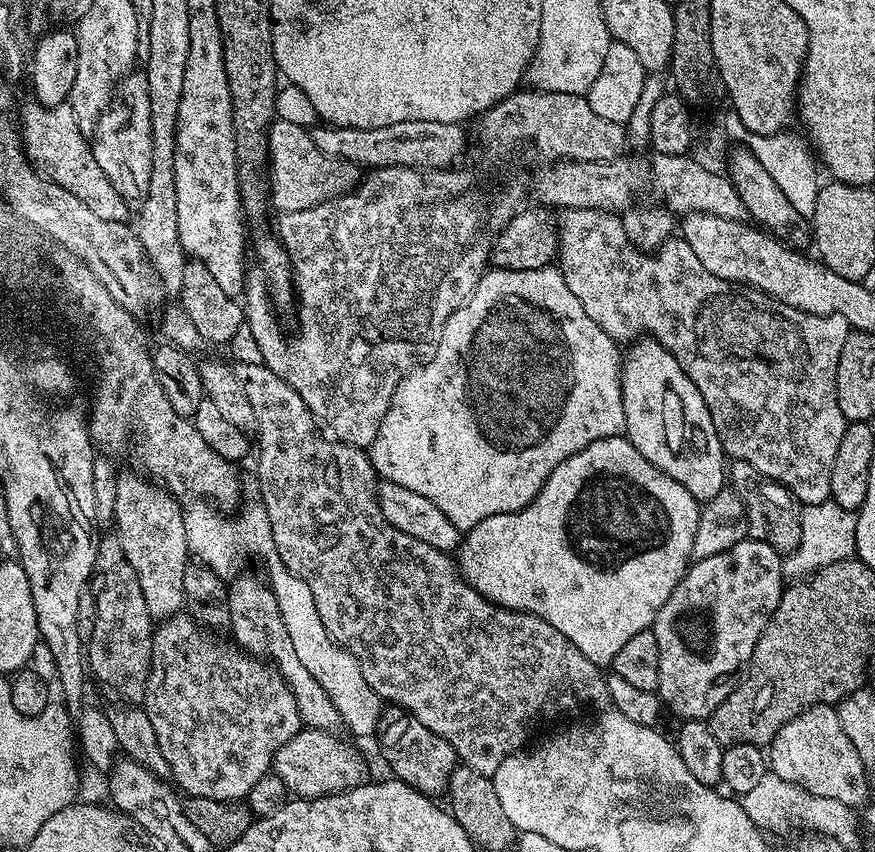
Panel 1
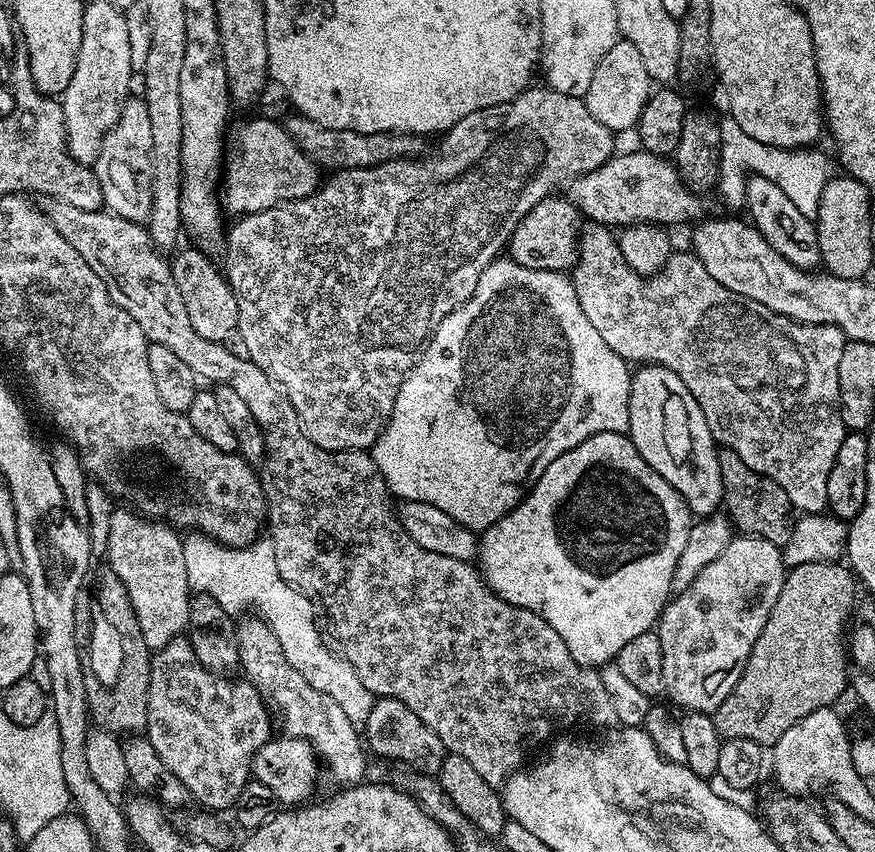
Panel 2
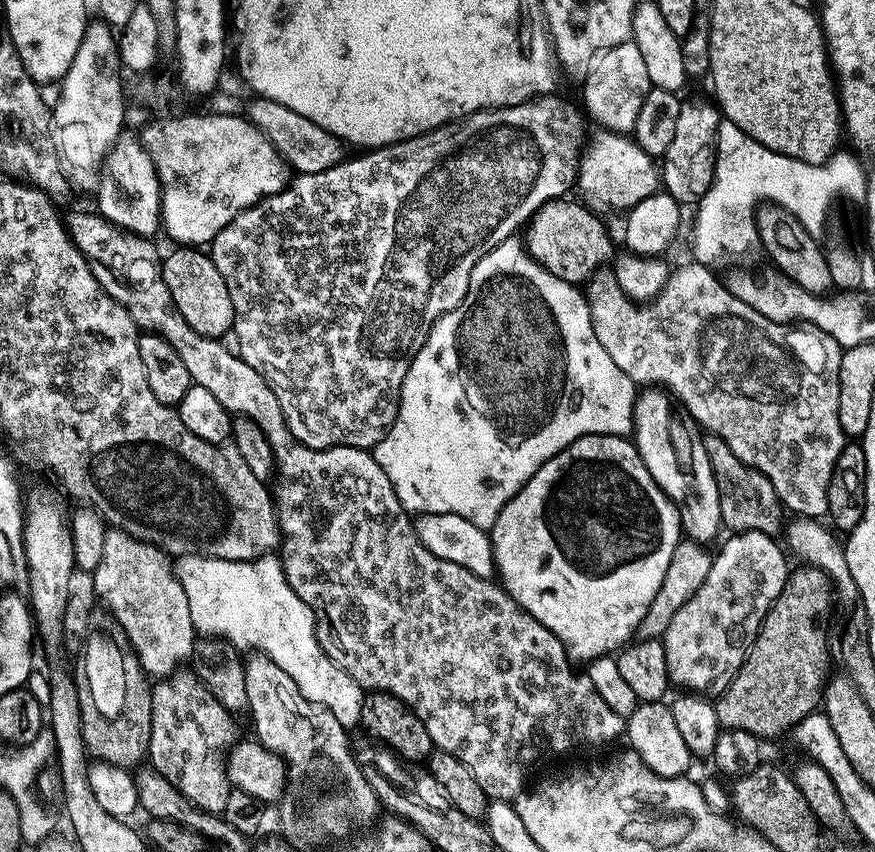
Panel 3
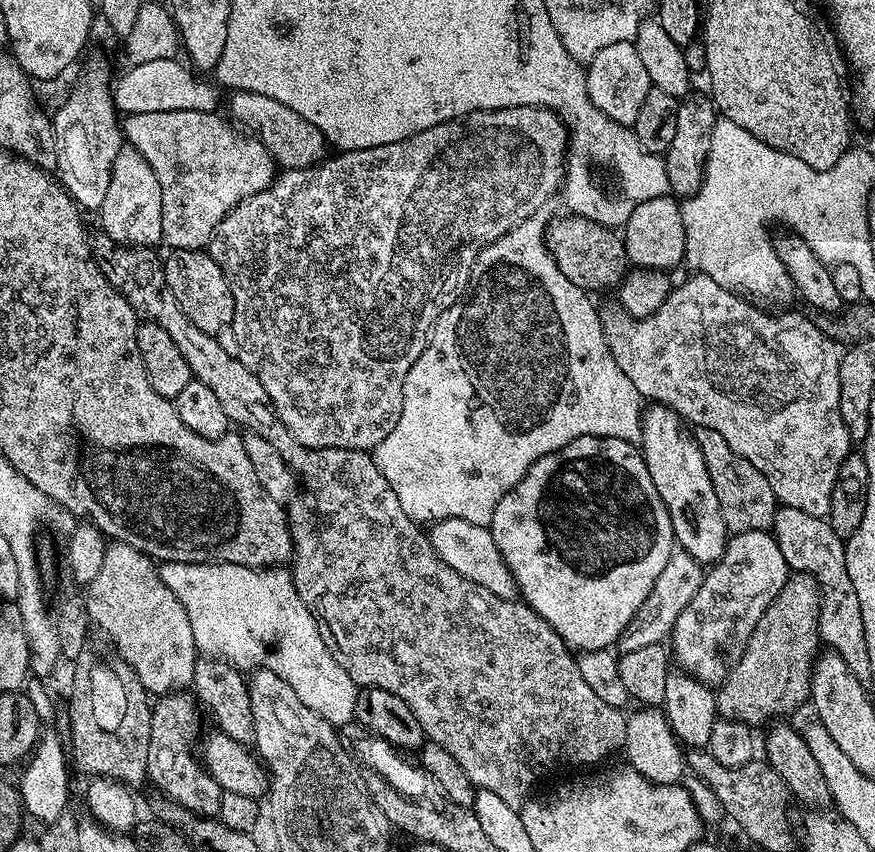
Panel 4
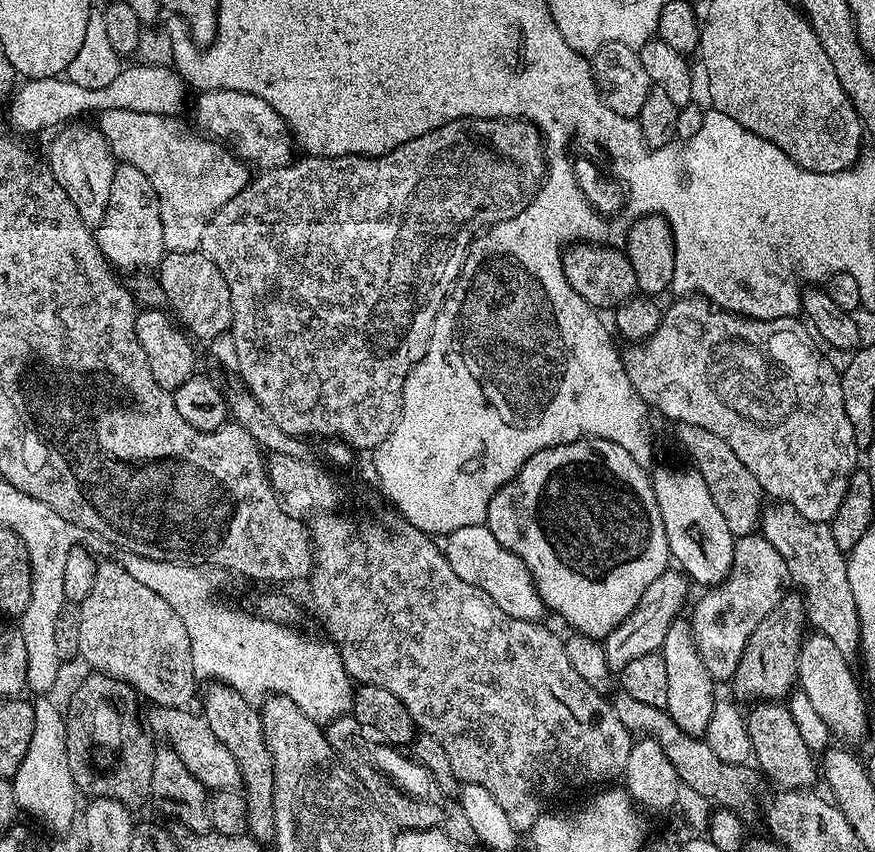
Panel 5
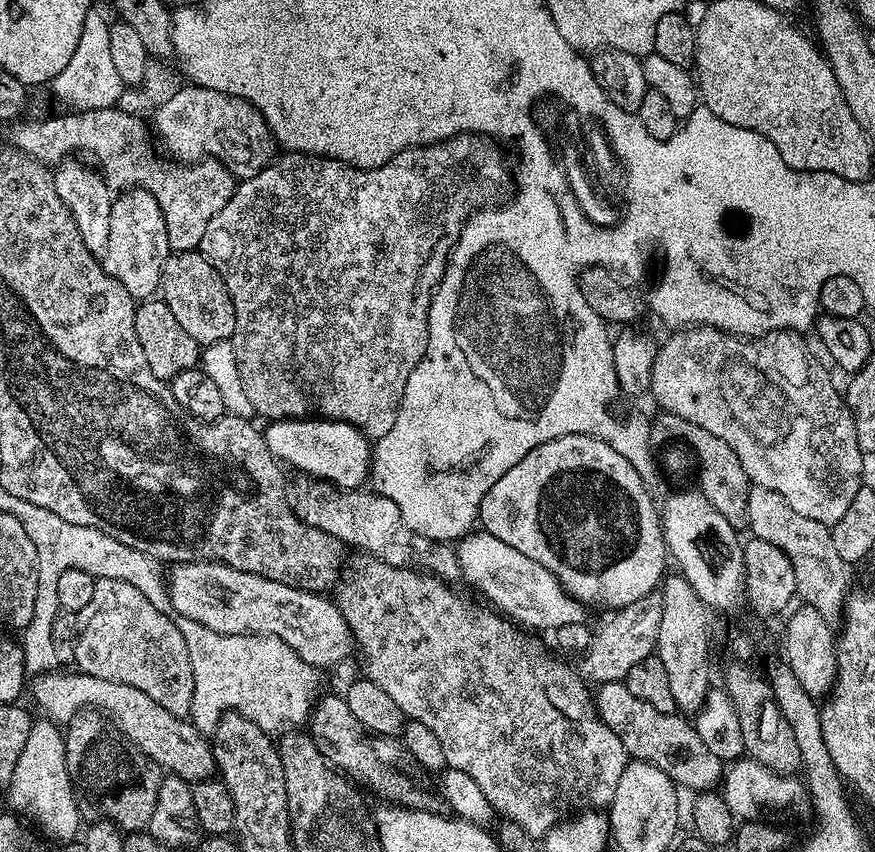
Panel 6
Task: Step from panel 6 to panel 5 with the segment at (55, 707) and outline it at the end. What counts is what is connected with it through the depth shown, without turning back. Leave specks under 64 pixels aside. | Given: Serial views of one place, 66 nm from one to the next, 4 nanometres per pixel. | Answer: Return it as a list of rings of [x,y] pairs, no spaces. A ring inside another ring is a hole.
[[[159,706],[149,707],[146,728],[157,741],[163,742],[167,747],[182,758],[182,766],[198,778],[205,788],[221,792],[227,788],[239,789],[241,787],[240,771],[238,762],[234,762],[234,756],[218,738],[214,738],[214,730],[204,721],[203,715],[192,713],[188,708],[161,708]]]

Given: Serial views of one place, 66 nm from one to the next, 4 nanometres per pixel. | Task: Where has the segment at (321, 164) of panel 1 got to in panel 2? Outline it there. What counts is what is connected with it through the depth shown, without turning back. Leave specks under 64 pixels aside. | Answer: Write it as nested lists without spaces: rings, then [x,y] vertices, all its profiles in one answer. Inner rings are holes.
[[[260,116],[257,120],[246,121],[233,136],[231,133],[230,147],[226,152],[226,163],[222,168],[222,184],[223,180],[223,211],[225,213],[233,212],[233,217],[239,218],[250,212],[261,212],[276,204],[284,204],[287,200],[306,198],[320,187],[322,172],[316,161],[310,159],[294,142],[294,138],[288,133],[287,127],[281,121],[279,124],[276,120],[267,120],[266,117]]]

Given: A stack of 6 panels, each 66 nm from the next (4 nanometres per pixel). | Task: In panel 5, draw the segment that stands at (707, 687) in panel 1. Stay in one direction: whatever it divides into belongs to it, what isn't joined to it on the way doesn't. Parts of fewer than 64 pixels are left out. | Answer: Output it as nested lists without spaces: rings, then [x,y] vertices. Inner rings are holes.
[[[762,534],[737,539],[734,562],[728,577],[720,584],[711,585],[705,591],[708,593],[693,606],[690,615],[698,654],[702,654],[702,662],[706,662],[706,670],[710,670],[713,680],[731,681],[732,675],[738,670],[742,650],[746,650],[746,642],[750,634],[754,634],[754,626],[758,626],[758,622],[762,622],[762,618],[766,618],[766,614],[778,606],[789,584],[782,554],[778,554],[778,550],[774,550],[774,546],[770,546]]]

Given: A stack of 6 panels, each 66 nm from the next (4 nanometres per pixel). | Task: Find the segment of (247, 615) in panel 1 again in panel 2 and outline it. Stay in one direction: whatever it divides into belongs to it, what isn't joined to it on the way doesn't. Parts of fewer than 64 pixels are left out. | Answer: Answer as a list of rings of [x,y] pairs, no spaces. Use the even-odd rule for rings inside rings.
[[[259,618],[243,620],[239,621],[236,629],[236,637],[240,643],[240,668],[248,682],[259,690],[260,695],[274,709],[278,720],[278,715],[280,715],[280,720],[284,723],[283,731],[287,735],[301,736],[303,740],[309,740],[316,748],[317,757],[322,758],[323,763],[324,760],[328,763],[328,768],[332,771],[332,776],[337,780],[338,785],[353,786],[361,783],[365,779],[364,752],[366,753],[366,748],[362,743],[362,736],[357,725],[352,724],[350,718],[346,718],[342,706],[338,706],[338,702],[334,702],[334,698],[330,698],[330,694],[322,694],[318,690],[314,690],[314,686],[310,686],[310,682],[306,682],[306,678],[302,678],[302,674],[298,674],[298,670],[294,670],[294,666],[286,658],[274,630],[270,630],[270,626],[264,620]]]

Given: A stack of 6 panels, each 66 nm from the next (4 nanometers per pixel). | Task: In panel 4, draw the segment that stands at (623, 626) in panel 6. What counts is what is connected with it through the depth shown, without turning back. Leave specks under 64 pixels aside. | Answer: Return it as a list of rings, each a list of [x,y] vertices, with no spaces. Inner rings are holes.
[[[673,550],[670,558],[666,558],[666,566],[662,566],[662,574],[658,574],[658,582],[654,582],[654,590],[650,590],[646,602],[642,602],[638,614],[628,623],[628,629],[620,637],[619,651],[643,650],[645,646],[664,644],[672,635],[672,627],[678,614],[682,614],[682,610],[690,606],[690,598],[698,594],[705,571],[705,565],[700,564],[691,553]]]

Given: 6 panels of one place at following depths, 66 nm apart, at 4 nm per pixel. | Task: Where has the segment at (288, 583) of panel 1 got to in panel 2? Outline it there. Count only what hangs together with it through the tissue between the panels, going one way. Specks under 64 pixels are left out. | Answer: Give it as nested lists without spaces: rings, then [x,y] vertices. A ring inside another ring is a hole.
[[[211,538],[196,539],[200,540],[184,545],[189,589],[214,598],[218,602],[218,606],[222,606],[222,610],[226,610],[229,614],[244,612],[253,604],[260,611],[257,612],[259,619],[264,620],[270,626],[270,630],[274,630],[286,658],[294,666],[294,670],[298,670],[298,674],[302,674],[302,678],[306,678],[306,682],[310,682],[310,686],[314,686],[314,690],[318,690],[322,694],[330,694],[330,698],[334,698],[334,702],[338,702],[338,706],[342,706],[346,718],[350,718],[352,724],[363,726],[366,718],[370,718],[373,694],[370,690],[366,690],[366,686],[362,686],[362,678],[358,678],[358,674],[354,674],[354,666],[350,666],[350,662],[343,660],[326,643],[314,605],[297,588],[284,581],[282,574],[278,574],[278,562],[274,558],[274,546],[271,539],[257,539],[255,544],[250,544],[247,548],[230,548],[227,544],[221,544]]]

